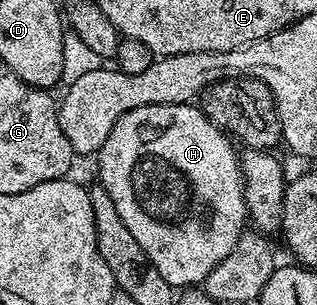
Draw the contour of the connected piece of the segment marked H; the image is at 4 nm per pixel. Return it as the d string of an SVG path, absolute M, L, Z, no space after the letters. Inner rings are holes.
M171 103L170 105L146 105L138 109L130 109L116 122L114 129L106 137L106 141L100 146L98 160L100 159L100 179L99 186L110 193L115 207L118 209L118 217L126 224L126 229L130 229L130 234L134 236L134 241L142 245L146 257L166 277L166 281L174 289L192 289L203 284L206 276L236 247L236 242L240 240L242 232L245 230L244 223L248 219L248 206L244 200L244 177L240 174L240 160L238 151L232 148L233 142L229 136L225 135L220 128L210 122L200 110L199 106L192 103Z

